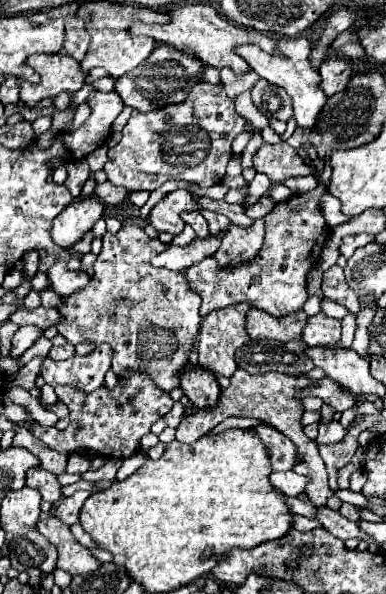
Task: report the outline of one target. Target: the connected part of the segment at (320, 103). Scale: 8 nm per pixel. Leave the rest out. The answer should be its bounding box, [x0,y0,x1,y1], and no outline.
[237,38,327,130]

